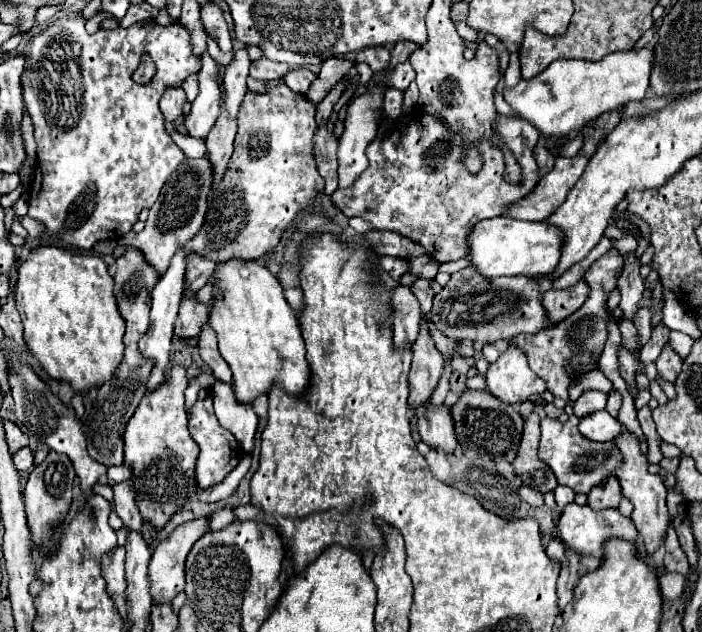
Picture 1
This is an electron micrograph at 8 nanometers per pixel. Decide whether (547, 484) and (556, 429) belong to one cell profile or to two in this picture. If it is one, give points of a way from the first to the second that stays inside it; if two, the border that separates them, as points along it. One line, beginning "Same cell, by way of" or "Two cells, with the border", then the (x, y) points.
Two cells, with the border (534, 411), (539, 416), (541, 430), (537, 455), (542, 462), (545, 462), (552, 469), (559, 485)

